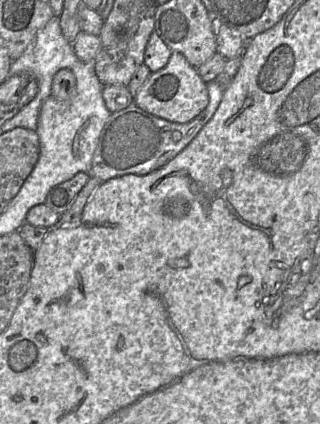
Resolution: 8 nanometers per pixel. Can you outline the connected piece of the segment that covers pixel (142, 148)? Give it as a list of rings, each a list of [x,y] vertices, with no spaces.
[[[216,81],[207,83],[207,85],[209,103],[201,114],[188,123],[176,123],[162,119],[144,111],[135,104],[130,105],[124,110],[112,113],[103,128],[99,143],[95,150],[92,167],[88,173],[90,177],[96,177],[102,182],[105,182],[111,178],[126,174],[147,175],[165,166],[191,143],[191,141],[198,135],[200,130],[209,122],[216,112],[222,100],[224,90],[222,90]]]

